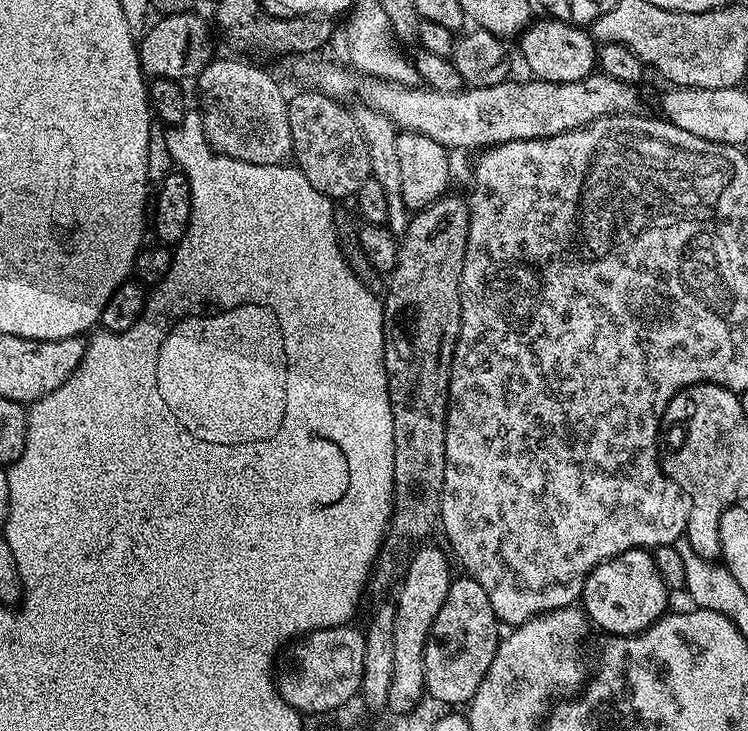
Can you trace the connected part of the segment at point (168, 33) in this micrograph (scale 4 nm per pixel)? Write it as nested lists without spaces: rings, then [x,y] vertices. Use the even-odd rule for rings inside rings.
[[[194,12],[163,15],[152,28],[143,33],[137,48],[140,68],[147,77],[165,80],[187,80],[197,77],[210,62],[210,38],[203,20]]]

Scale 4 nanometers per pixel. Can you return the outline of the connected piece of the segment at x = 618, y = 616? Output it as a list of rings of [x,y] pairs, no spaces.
[[[631,548],[606,562],[602,562],[584,579],[582,608],[587,619],[597,624],[604,634],[634,636],[645,632],[654,621],[669,611],[670,593],[654,566],[654,558],[647,548]]]

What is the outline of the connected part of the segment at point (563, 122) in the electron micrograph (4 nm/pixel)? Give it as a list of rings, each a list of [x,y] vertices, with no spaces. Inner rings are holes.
[[[300,58],[295,61],[296,76],[305,80],[309,89],[322,91],[339,101],[356,92],[363,107],[378,110],[396,124],[397,129],[426,134],[426,138],[434,138],[434,142],[449,150],[476,147],[483,150],[511,140],[541,140],[575,128],[586,128],[598,118],[630,116],[641,111],[640,96],[633,85],[618,82],[603,74],[593,74],[582,82],[565,84],[535,78],[515,84],[515,79],[509,78],[498,86],[436,92],[427,86],[401,86],[391,84],[389,80],[357,75],[343,63],[340,65],[332,60],[316,59],[320,58]]]

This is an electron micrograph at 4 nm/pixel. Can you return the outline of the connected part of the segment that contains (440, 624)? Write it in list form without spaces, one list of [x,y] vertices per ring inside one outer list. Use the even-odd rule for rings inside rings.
[[[457,575],[450,590],[446,590],[446,602],[442,602],[434,626],[428,631],[424,655],[425,693],[440,704],[448,704],[444,706],[467,705],[478,686],[482,686],[482,678],[486,678],[486,670],[490,670],[490,662],[494,662],[501,639],[502,625],[490,606],[490,598],[486,598],[486,590],[482,590],[472,576]]]

